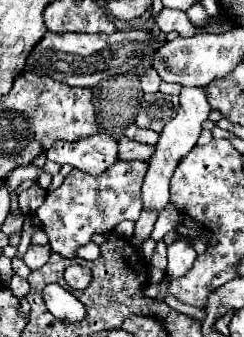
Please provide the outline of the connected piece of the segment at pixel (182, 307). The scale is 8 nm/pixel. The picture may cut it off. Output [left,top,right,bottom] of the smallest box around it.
[166,294,204,320]

